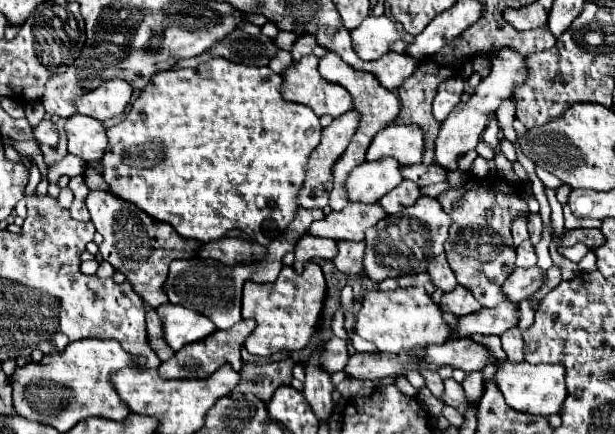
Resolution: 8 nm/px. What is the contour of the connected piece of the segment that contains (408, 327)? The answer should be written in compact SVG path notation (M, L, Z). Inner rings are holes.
M408 287L394 291L368 291L356 315L354 333L372 341L378 351L402 353L416 345L426 347L428 343L444 343L450 335L450 327L444 323L440 307L426 291L422 291L422 287Z

